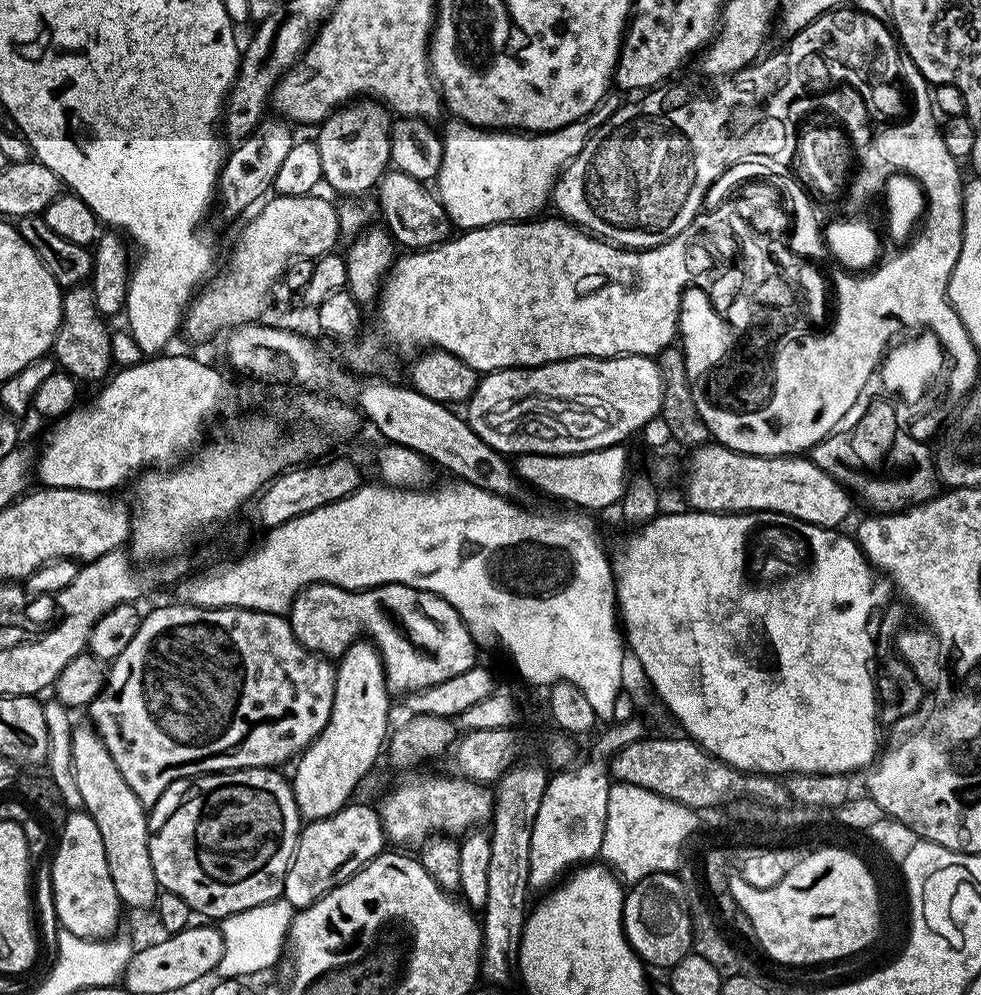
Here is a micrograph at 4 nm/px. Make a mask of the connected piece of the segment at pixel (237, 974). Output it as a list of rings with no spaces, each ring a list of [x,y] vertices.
[[[281,898],[254,906],[250,910],[242,910],[219,921],[218,927],[224,943],[219,975],[224,978],[249,978],[255,972],[264,972],[274,967],[280,960],[280,950],[285,949],[293,915],[290,902]]]

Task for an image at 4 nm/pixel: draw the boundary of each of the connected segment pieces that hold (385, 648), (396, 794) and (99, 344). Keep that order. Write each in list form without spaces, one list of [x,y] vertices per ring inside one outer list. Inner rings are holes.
[[[312,584],[302,589],[292,600],[290,623],[298,642],[317,656],[325,658],[339,658],[355,640],[367,637],[380,652],[384,663],[384,679],[393,693],[420,692],[424,688],[446,682],[446,678],[466,674],[466,670],[478,664],[478,645],[462,622],[458,610],[454,610],[454,606],[450,606],[450,602],[441,596],[405,584],[383,584],[363,590],[339,588],[333,584]]]
[[[443,775],[412,776],[378,804],[380,827],[389,845],[400,850],[416,850],[437,834],[460,838],[491,821],[494,803],[491,787],[462,780],[459,776]]]
[[[87,283],[78,284],[74,288],[67,289],[63,297],[62,318],[56,331],[54,359],[57,365],[77,382],[100,379],[103,381],[109,375],[108,367],[112,368],[114,364],[112,337],[110,329],[104,325],[105,319],[95,306],[95,296],[91,287]]]

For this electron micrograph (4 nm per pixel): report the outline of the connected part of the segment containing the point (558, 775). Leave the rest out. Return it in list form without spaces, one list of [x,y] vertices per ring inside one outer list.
[[[638,720],[625,723],[621,728],[619,734],[614,734],[610,728],[606,729],[591,746],[586,761],[561,769],[549,777],[530,840],[528,885],[531,889],[549,889],[566,868],[571,869],[593,861],[601,853],[608,794],[612,785],[609,768],[611,758],[630,742],[645,739],[647,735],[643,724]]]

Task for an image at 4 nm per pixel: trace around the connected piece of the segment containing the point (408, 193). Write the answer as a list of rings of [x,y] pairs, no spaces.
[[[395,170],[385,171],[375,189],[375,196],[380,203],[380,216],[384,219],[383,227],[401,249],[434,248],[453,235],[454,225],[448,219],[439,195],[421,181],[410,178],[410,174]]]

